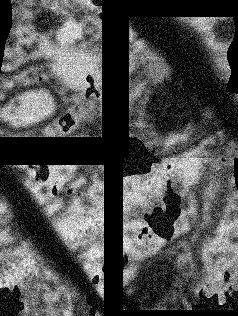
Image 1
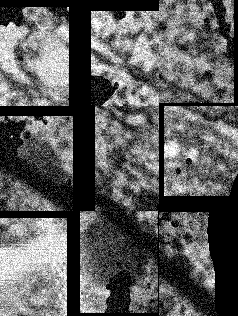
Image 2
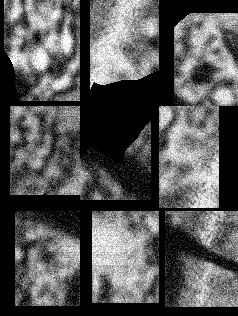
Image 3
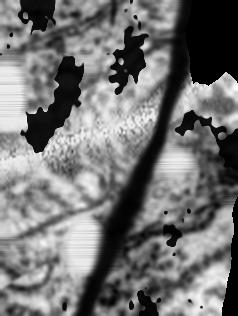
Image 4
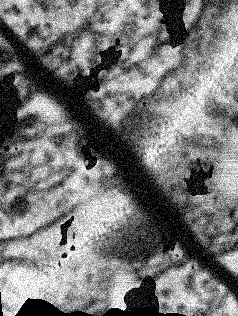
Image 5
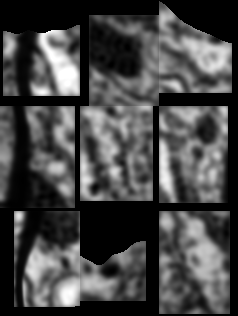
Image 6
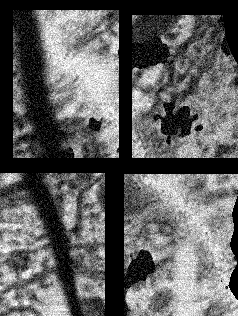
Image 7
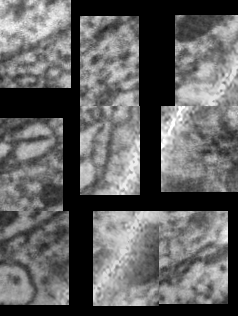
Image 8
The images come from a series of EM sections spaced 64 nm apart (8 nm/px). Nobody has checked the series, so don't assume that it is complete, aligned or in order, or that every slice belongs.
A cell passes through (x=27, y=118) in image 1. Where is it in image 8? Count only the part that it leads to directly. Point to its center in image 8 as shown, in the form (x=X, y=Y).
(x=8, y=285)

